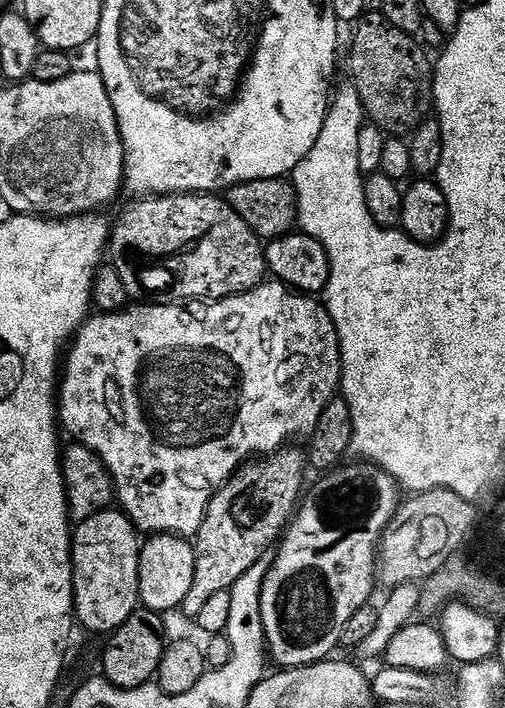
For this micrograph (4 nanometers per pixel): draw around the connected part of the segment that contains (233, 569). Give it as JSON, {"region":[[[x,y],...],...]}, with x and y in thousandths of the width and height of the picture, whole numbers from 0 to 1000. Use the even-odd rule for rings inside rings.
{"region":[[[562,630],[543,640],[517,643],[469,661],[467,667],[430,692],[424,703],[412,712],[412,719],[400,732],[400,743],[384,758],[388,775],[384,822],[376,822],[376,839],[368,839],[360,855],[360,864],[366,864],[372,873],[386,873],[392,862],[400,862],[400,856],[410,847],[424,845],[424,839],[457,833],[467,826],[471,816],[495,799],[509,797],[525,784],[523,778],[531,773],[537,775],[549,758],[564,750],[566,742],[596,705],[598,691],[604,688],[604,640],[600,637],[594,640],[590,634],[574,631],[578,630]]]}

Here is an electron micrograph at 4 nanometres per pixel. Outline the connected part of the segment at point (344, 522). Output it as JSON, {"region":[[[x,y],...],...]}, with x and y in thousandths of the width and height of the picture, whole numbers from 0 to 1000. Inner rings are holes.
{"region":[[[705,653],[713,655],[683,655],[644,665],[634,679],[612,688],[600,696],[598,705],[592,708],[590,716],[584,719],[582,727],[576,730],[574,739],[568,742],[566,750],[560,753],[558,761],[552,764],[550,773],[545,775],[547,787],[537,787],[531,809],[523,814],[523,825],[515,831],[515,866],[519,867],[519,884],[523,886],[523,901],[529,914],[535,917],[535,927],[554,936],[556,945],[602,944],[608,938],[632,938],[636,932],[655,928],[657,921],[669,911],[669,900],[673,891],[685,884],[685,879],[693,879],[693,873],[701,866],[731,852],[729,847],[737,842],[737,819],[749,814],[749,770],[752,757],[760,751],[762,743],[774,733],[774,727],[788,716],[788,705],[784,706],[784,695],[788,696],[788,685],[774,672],[766,672],[756,662],[747,661],[735,653]]]}

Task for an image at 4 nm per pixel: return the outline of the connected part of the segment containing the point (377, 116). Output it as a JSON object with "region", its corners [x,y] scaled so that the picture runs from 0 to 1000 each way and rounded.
{"region":[[[715,32],[697,56],[689,96],[697,100],[695,123],[713,136],[727,168],[768,189],[808,189],[842,168],[855,141],[857,92],[818,52],[770,34]]]}

